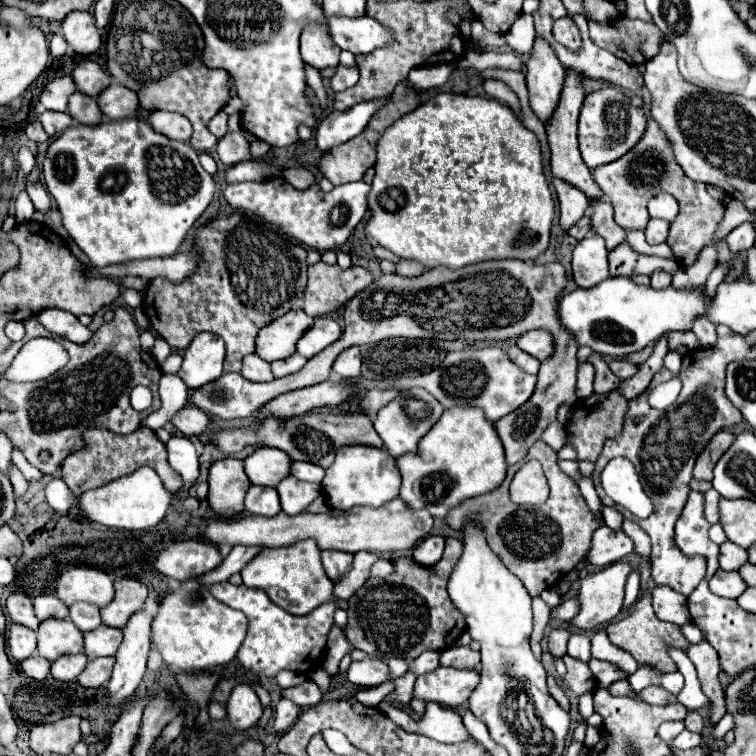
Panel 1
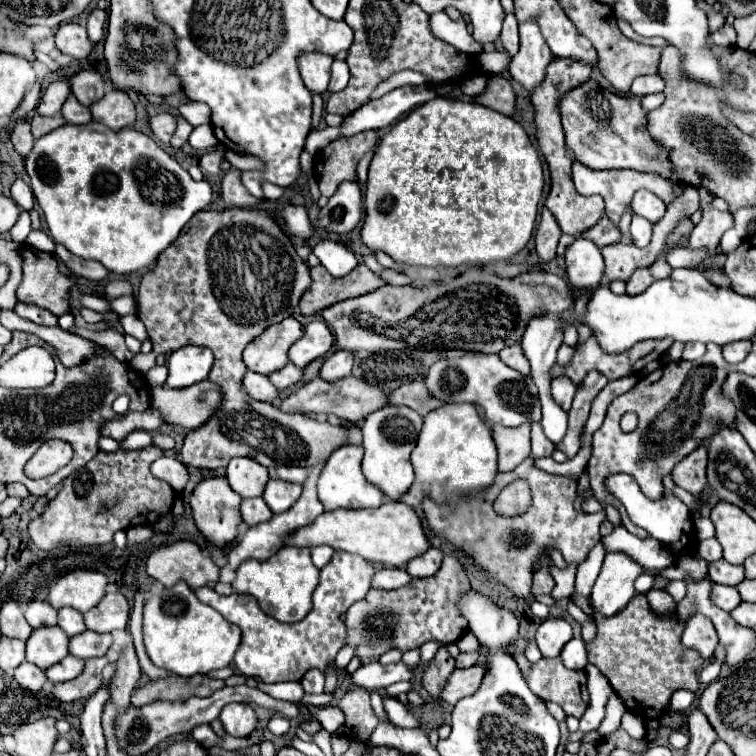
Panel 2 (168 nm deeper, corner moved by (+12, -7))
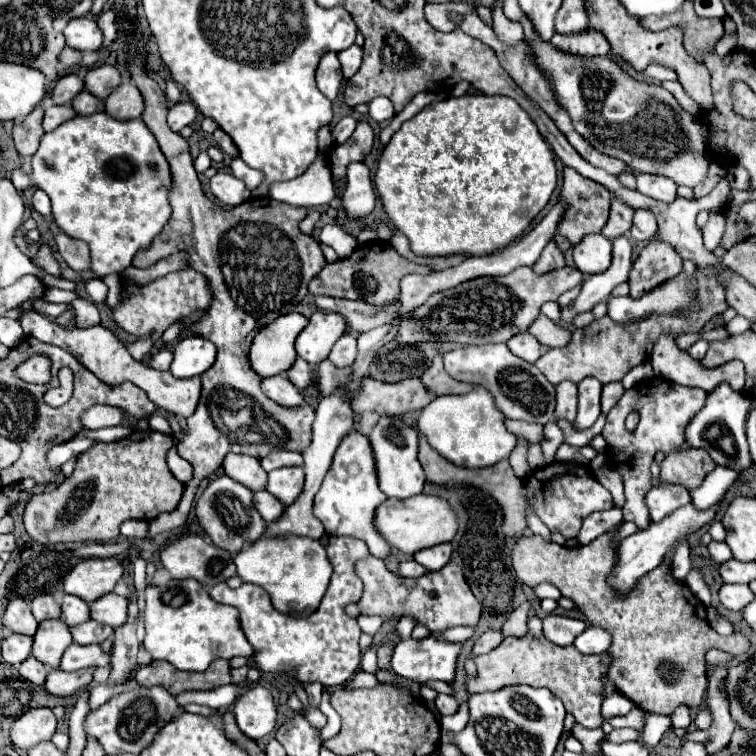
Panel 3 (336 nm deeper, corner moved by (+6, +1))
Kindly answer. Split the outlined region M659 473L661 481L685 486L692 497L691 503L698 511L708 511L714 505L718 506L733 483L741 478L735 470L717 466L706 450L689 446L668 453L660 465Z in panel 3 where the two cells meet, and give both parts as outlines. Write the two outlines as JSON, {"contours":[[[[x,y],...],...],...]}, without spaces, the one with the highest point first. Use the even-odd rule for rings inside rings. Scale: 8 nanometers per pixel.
{"contours":[[[[685,446],[670,452],[660,465],[660,480],[694,489],[716,468],[714,460],[706,450]]],[[[716,465],[713,472],[704,478],[700,486],[689,490],[692,497],[691,503],[698,511],[708,511],[714,505],[718,506],[729,488],[740,478],[735,470]]]]}

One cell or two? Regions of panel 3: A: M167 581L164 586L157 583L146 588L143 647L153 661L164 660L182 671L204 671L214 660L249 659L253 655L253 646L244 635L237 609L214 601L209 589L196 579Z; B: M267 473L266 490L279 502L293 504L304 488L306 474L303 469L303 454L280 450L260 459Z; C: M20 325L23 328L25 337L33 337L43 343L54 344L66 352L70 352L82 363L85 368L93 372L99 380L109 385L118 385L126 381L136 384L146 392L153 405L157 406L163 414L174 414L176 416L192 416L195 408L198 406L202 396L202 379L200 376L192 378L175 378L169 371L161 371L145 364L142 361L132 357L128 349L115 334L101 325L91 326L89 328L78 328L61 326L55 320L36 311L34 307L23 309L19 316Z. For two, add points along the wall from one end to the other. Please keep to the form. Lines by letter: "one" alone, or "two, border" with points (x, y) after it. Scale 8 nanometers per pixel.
A: one
B: two, border (302, 467), (279, 467), (271, 469), (267, 473)
C: one

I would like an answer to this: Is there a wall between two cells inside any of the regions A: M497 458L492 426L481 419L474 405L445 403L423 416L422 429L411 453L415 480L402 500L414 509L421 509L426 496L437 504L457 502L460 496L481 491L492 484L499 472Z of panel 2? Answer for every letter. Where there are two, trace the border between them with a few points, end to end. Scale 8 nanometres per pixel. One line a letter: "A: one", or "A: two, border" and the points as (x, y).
A: one

